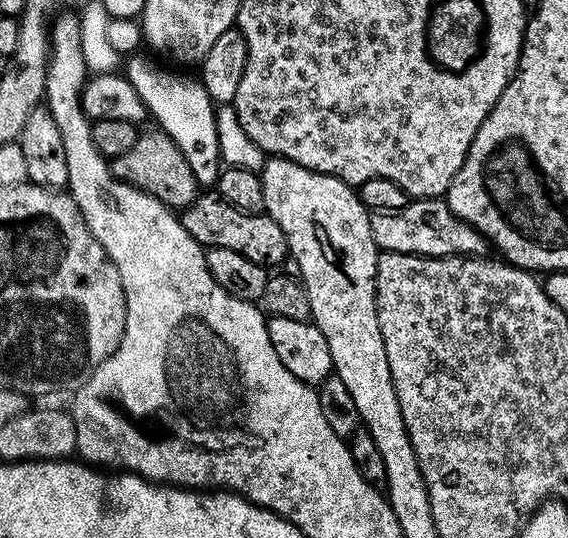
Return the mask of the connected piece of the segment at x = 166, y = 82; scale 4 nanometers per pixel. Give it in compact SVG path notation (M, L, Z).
M133 55L123 65L123 75L135 87L135 91L143 99L150 118L154 117L162 133L166 133L183 151L187 163L191 163L191 171L195 175L198 186L213 187L217 184L219 158L221 156L217 134L219 126L213 118L214 102L210 101L207 91L200 80L188 81L185 77L176 77L169 69L160 69L152 65L145 57Z

